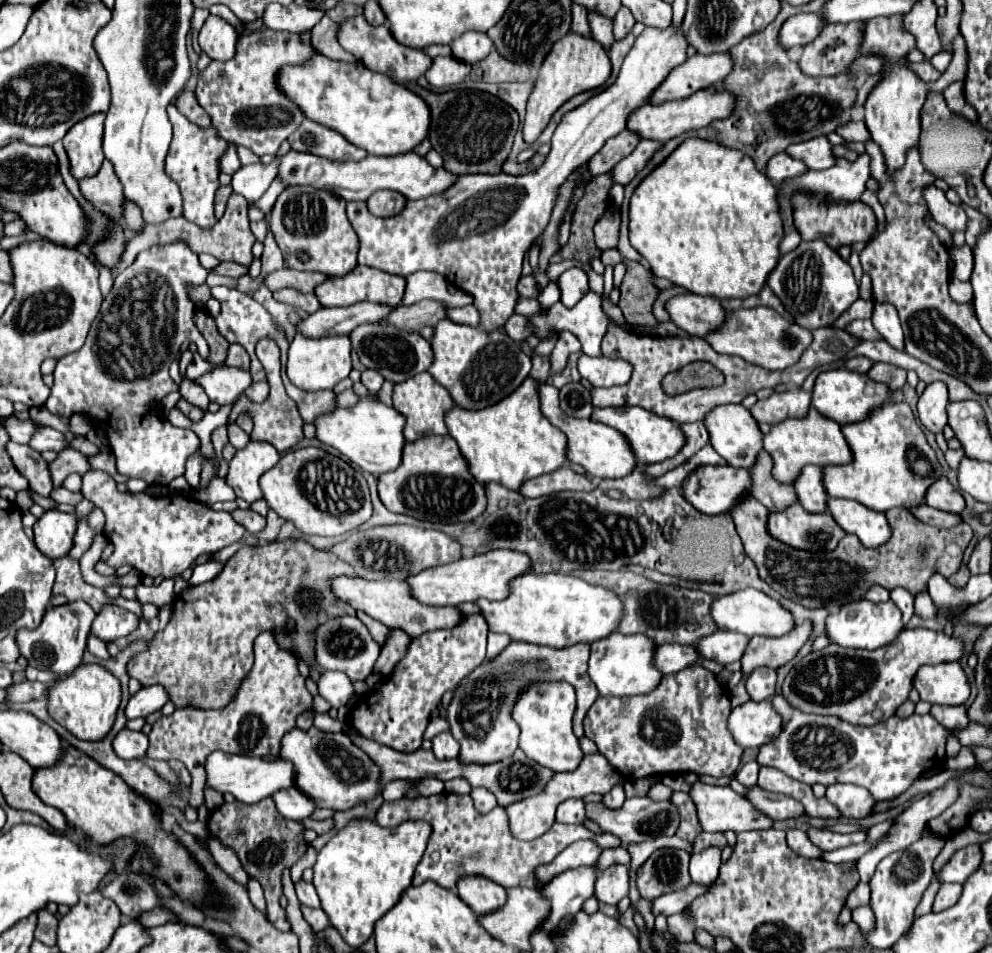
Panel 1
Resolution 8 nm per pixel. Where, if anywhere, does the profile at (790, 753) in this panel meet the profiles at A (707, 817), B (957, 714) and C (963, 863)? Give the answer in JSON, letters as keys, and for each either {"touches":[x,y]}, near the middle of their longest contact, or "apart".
{"A":"apart","B":{"touches":[939,723]},"C":"apart"}

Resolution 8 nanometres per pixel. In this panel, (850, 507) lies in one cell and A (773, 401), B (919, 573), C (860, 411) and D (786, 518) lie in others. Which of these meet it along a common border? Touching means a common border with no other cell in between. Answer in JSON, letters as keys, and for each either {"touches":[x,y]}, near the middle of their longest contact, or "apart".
{"A":"apart","B":{"touches":[878,545]},"C":"apart","D":{"touches":[836,521]}}

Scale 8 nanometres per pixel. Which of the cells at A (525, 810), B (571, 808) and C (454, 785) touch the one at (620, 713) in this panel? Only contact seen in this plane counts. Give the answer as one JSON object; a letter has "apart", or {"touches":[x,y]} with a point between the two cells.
{"A":{"touches":[612,765]},"B":"apart","C":"apart"}

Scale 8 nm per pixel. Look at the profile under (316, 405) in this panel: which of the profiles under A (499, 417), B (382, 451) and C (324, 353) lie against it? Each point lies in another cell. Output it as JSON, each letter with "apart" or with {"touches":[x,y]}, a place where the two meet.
{"A":"apart","B":{"touches":[324,413]},"C":{"touches":[306,389]}}

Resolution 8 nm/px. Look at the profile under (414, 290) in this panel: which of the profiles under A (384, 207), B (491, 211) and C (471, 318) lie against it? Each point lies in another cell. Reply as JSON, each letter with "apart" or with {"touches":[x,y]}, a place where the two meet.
{"A":"apart","B":{"touches":[431,270]},"C":{"touches":[461,306]}}

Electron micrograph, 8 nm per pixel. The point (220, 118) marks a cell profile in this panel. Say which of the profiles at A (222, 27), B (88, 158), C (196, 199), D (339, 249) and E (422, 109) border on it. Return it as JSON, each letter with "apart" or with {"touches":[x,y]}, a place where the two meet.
{"A":{"touches":[232,57]},"B":"apart","C":{"touches":[219,134]},"D":"apart","E":{"touches":[286,92]}}

